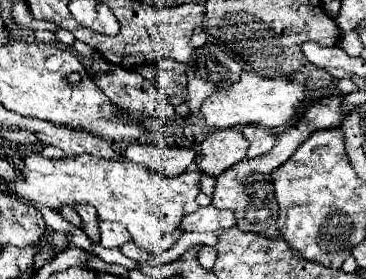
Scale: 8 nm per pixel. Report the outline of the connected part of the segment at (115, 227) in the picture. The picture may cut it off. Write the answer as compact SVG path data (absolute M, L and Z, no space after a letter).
M99 222L99 232L101 232L101 246L105 248L119 248L127 240L131 240L127 228L119 226L117 222Z

